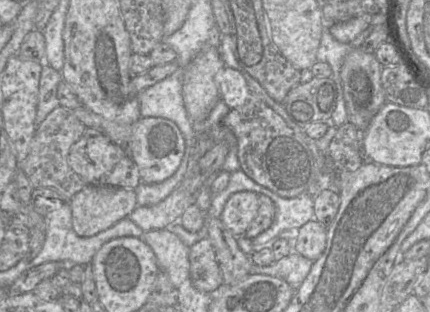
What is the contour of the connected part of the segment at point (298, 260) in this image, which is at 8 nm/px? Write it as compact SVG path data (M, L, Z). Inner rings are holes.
M291 252L288 256L267 266L252 265L250 274L264 274L286 281L295 291L304 282L314 261Z

